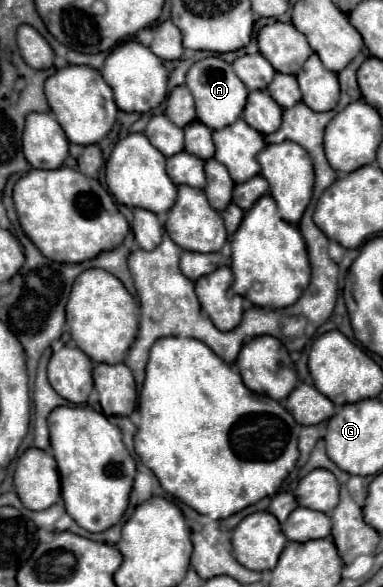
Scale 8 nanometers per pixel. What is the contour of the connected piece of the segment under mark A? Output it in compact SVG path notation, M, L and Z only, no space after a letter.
M204 58L196 62L186 74L186 86L194 94L196 100L196 116L202 124L210 126L212 130L220 130L230 122L236 122L244 110L248 90L242 86L242 80L234 74L232 66L220 58Z

